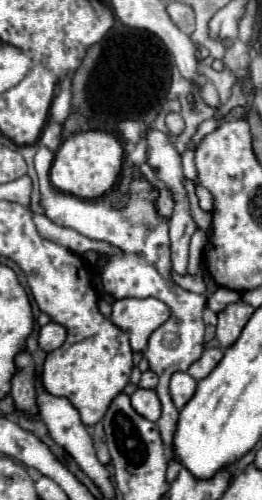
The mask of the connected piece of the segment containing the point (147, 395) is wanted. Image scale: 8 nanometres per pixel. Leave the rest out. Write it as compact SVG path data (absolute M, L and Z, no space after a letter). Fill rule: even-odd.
M136 389L130 397L132 407L138 415L146 417L148 421L158 421L160 417L160 401L154 389Z

